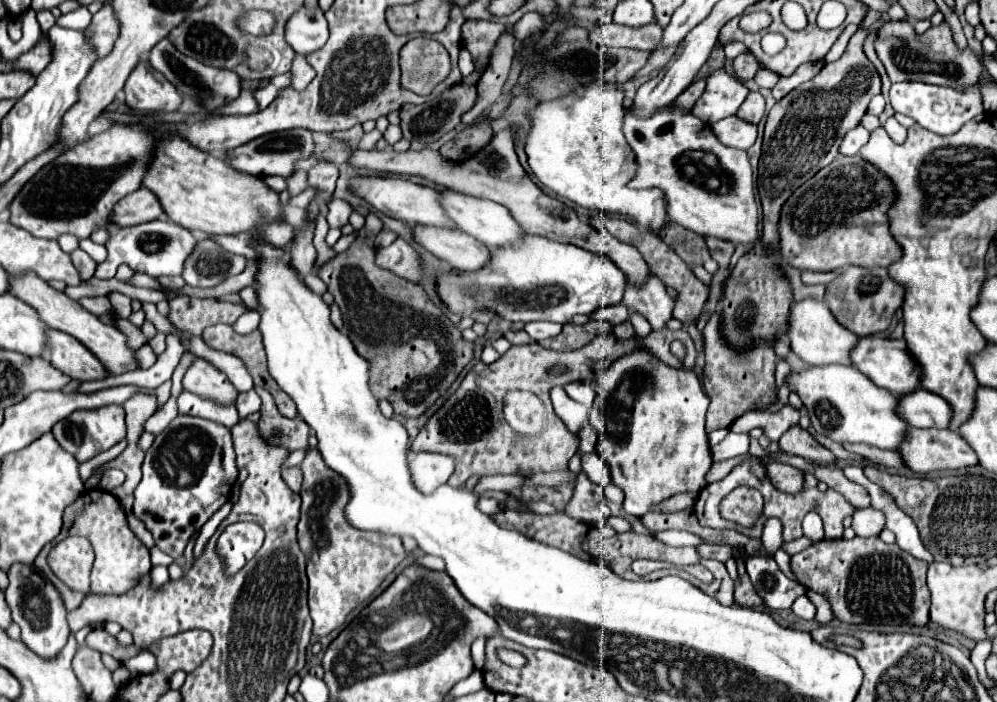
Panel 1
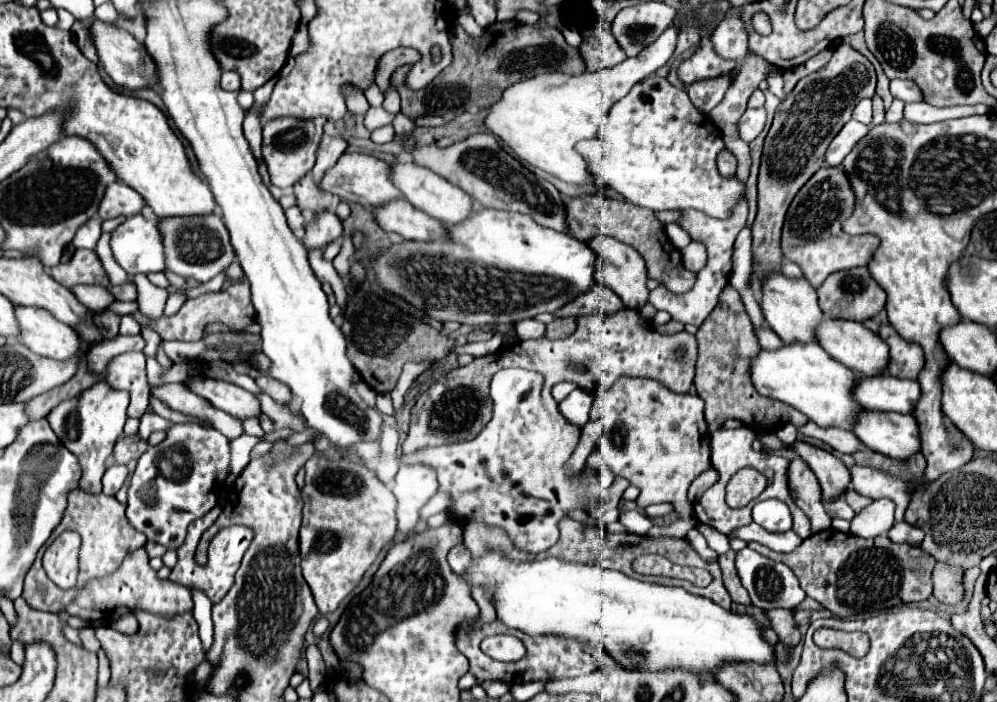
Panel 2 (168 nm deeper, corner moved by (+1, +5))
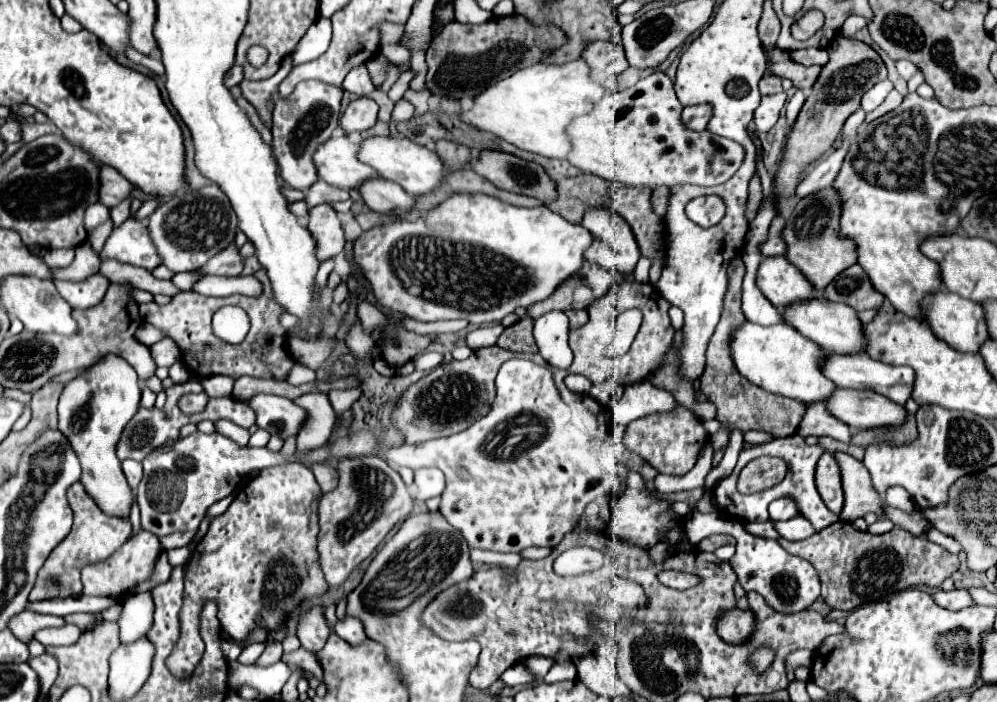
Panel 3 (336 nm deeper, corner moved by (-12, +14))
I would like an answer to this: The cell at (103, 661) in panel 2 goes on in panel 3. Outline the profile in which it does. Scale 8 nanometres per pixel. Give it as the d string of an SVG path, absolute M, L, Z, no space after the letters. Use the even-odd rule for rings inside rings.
M138 592L124 602L122 614L118 618L120 628L120 644L132 644L142 638L152 628L154 602L150 592Z

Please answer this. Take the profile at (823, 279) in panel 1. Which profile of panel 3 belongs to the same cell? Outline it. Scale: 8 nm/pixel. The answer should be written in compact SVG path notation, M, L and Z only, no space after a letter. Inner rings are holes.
M774 216L774 220L770 224L770 230L768 230L768 238L766 238L766 242L760 244L762 258L784 256L786 254L786 242L782 238L782 230L784 230L784 218L782 216Z

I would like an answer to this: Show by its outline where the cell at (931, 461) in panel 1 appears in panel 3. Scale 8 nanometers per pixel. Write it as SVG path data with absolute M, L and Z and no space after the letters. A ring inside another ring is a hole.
M838 388L828 398L826 406L836 418L848 422L854 432L900 426L908 418L908 412L902 404L868 390Z

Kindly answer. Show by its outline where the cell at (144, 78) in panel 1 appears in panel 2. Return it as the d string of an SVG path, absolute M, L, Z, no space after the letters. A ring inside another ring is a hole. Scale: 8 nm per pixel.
M97 17L87 21L87 29L91 31L91 41L95 43L95 49L97 49L97 55L99 55L99 61L101 61L105 73L117 85L123 85L129 89L141 89L141 87L147 87L153 77L157 77L157 69L155 69L153 59L147 55L145 47L139 45L129 31L117 27L115 23L107 25L107 23L99 21Z

